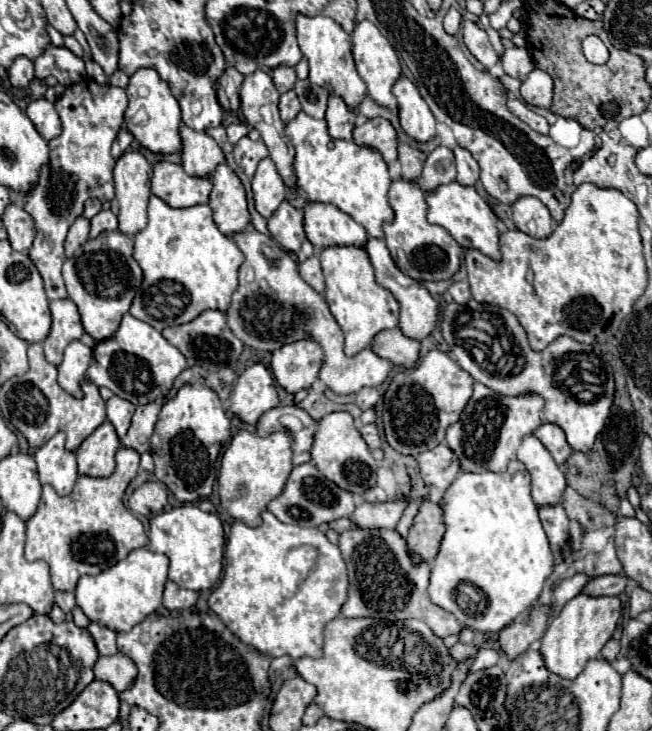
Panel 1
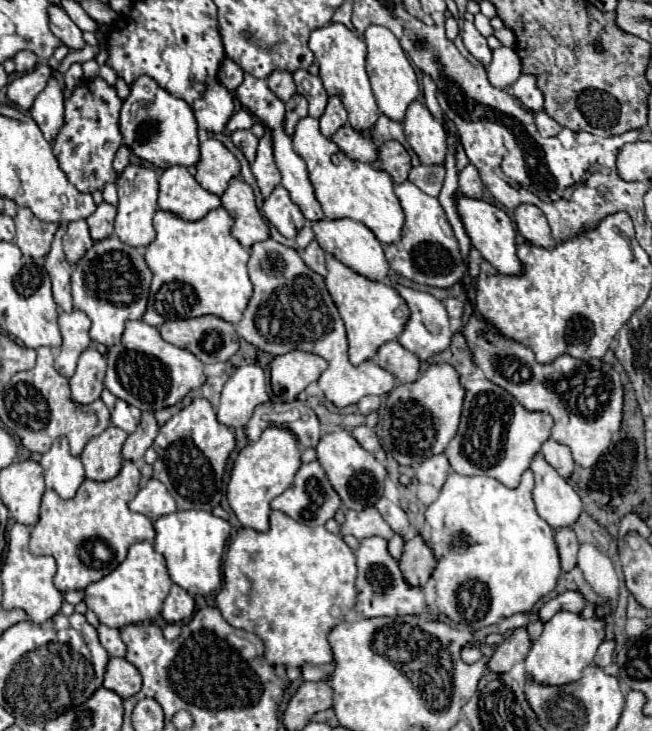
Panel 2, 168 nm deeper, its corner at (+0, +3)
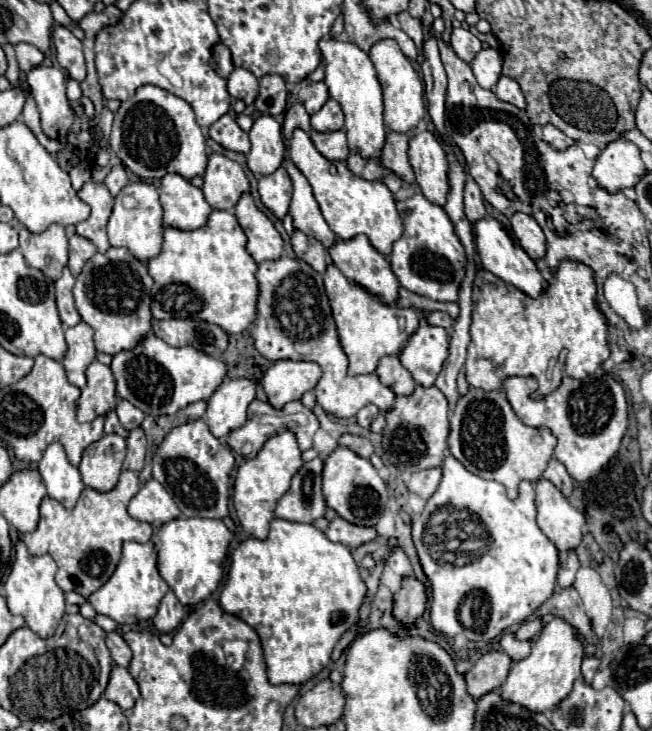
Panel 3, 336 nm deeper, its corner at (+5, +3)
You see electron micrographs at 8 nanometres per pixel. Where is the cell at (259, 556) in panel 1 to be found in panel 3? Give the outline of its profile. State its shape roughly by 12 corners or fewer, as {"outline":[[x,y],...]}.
{"outline":[[274,518],[232,552],[220,606],[272,684],[304,684],[356,624],[348,546]]}

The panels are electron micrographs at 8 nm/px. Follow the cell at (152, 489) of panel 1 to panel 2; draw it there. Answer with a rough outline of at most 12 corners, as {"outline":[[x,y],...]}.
{"outline":[[155,478],[129,502],[151,520],[177,510],[169,490]]}

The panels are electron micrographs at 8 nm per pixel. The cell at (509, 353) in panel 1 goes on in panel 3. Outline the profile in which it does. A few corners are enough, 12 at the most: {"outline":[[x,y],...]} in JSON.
{"outline":[[610,374],[534,400],[534,378],[506,378],[526,426],[556,436],[554,458],[588,482],[628,428],[624,388]]}

